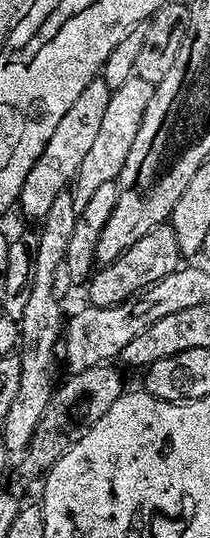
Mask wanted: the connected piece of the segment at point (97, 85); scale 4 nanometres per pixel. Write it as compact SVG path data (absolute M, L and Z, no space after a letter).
M95 77L84 87L80 96L76 97L71 108L64 113L56 125L52 136L48 139L48 144L44 147L44 152L36 159L36 164L32 165L32 169L25 175L23 187L25 194L55 195L65 190L73 182L74 175L79 171L80 164L84 161L84 156L89 152L97 131L100 129L111 90L101 77Z

